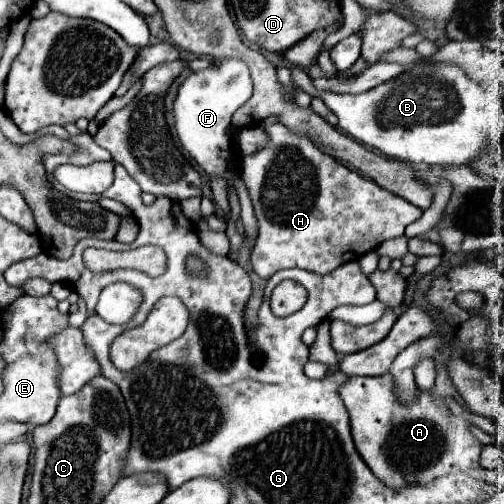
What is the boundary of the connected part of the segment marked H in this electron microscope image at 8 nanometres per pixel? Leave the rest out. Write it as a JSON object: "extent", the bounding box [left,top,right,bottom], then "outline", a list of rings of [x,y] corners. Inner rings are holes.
{"extent":[240,123,422,279],"outline":[[[282,123],[266,125],[264,131],[268,137],[266,145],[260,151],[242,157],[240,165],[240,175],[248,187],[258,221],[258,237],[252,247],[252,269],[258,277],[270,279],[276,271],[290,267],[322,275],[330,273],[342,263],[360,259],[364,253],[374,251],[382,241],[404,235],[404,229],[420,219],[422,211],[416,205],[392,195],[372,179],[346,169],[336,159],[322,153],[314,143],[310,143],[310,139],[294,133]]]}

